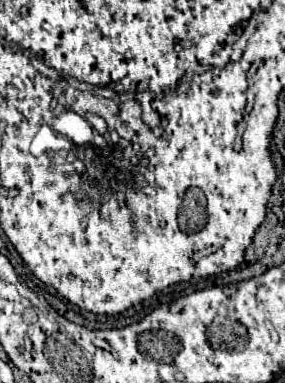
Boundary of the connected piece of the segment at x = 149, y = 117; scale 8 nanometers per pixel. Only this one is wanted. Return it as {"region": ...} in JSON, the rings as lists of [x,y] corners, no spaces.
{"region":[[[149,99],[142,100],[142,120],[150,127],[155,128],[160,124],[159,114],[151,107],[151,102]]]}

